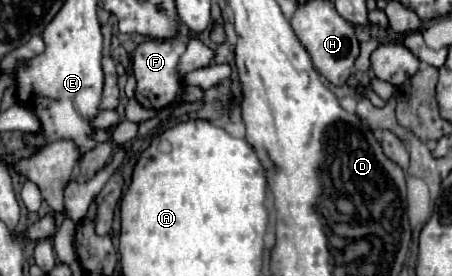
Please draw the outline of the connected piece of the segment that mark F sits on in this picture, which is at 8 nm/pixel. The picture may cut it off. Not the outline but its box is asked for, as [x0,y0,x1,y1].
[132,40,184,110]

